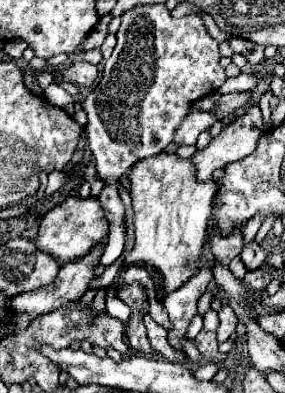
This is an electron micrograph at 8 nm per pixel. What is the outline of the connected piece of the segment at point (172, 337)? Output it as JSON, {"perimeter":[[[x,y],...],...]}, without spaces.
{"perimeter":[[[214,260],[202,262],[198,272],[186,284],[182,284],[178,290],[170,292],[162,302],[164,308],[168,310],[170,322],[172,322],[168,340],[176,350],[180,350],[180,342],[182,342],[182,338],[186,338],[186,328],[188,328],[190,320],[196,316],[198,298],[208,290],[210,282],[214,280],[212,266],[214,266]]]}

